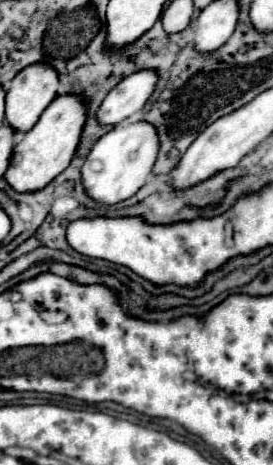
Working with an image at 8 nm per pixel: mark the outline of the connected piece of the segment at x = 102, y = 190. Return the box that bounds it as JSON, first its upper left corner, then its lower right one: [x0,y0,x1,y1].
[82,121,158,205]

